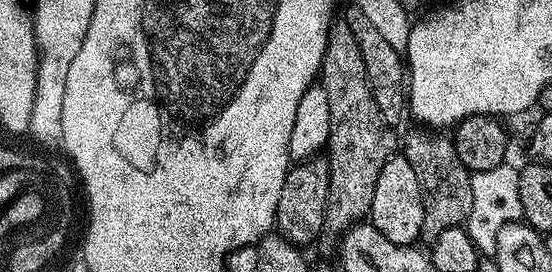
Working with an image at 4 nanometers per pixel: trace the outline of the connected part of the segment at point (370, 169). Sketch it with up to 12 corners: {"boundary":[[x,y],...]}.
{"boundary":[[329,25],[331,105],[323,231],[368,216],[398,132],[371,97],[359,41]]}

